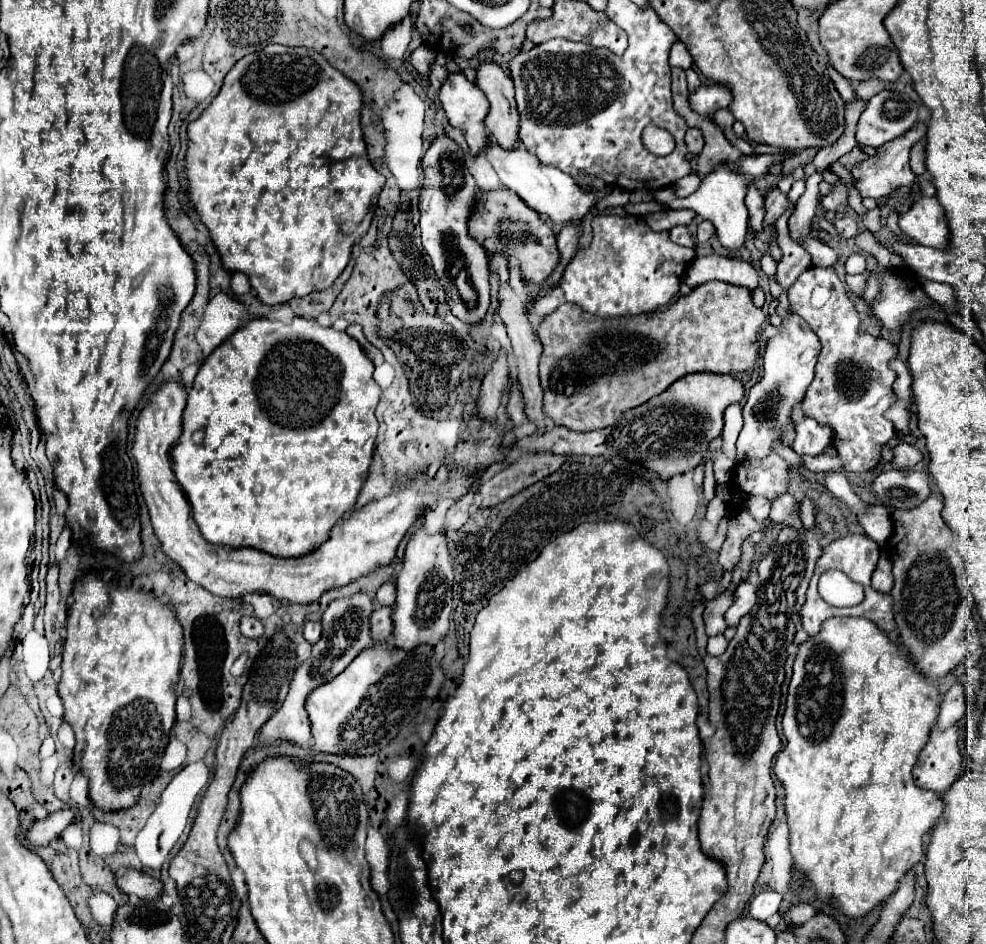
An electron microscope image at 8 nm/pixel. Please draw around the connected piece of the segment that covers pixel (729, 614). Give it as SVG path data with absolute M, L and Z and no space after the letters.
M741 582L733 594L733 604L725 612L725 622L727 626L737 626L739 620L755 606L757 602L757 586L749 582Z

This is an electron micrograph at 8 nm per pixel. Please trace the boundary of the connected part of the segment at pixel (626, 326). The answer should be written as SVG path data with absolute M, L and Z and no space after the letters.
M717 280L693 288L687 296L681 296L665 310L645 312L639 316L601 318L577 308L575 304L561 304L543 318L535 332L543 344L543 356L539 364L541 386L545 390L543 410L555 426L565 426L573 432L615 426L625 410L651 400L675 380L691 372L737 374L751 370L761 350L757 340L761 326L763 310L755 308L751 290Z

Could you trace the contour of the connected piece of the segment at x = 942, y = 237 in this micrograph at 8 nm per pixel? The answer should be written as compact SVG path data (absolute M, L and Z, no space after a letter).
M919 198L911 210L899 218L899 226L923 246L947 248L949 244L945 210L937 198Z

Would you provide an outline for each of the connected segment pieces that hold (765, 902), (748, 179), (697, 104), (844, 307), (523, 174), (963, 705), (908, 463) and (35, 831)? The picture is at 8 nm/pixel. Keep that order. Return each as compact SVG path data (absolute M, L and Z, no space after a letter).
M761 892L751 898L749 902L749 914L755 920L769 920L773 914L777 914L781 902L781 894L777 892Z
M785 150L779 154L761 154L761 156L741 156L741 160L735 164L735 172L731 168L731 164L719 164L715 166L705 180L701 180L699 188L687 196L687 198L677 198L673 194L671 188L663 188L655 192L655 200L659 202L669 202L671 208L689 208L693 210L697 216L701 216L703 220L711 220L715 230L717 230L717 238L721 240L723 246L727 246L729 250L739 250L739 246L743 246L745 242L745 234L747 234L747 206L745 206L745 194L751 182L755 182L757 178L763 178L769 174L771 166L775 164L783 164L785 162Z
M705 84L701 86L697 92L689 94L689 102L693 106L695 112L699 112L701 116L713 114L719 108L727 108L731 104L733 96L729 86L721 86L721 84Z
M807 268L789 288L789 302L791 310L813 328L823 346L815 366L815 378L803 398L803 412L833 428L833 446L839 452L843 470L873 470L879 462L881 448L895 438L893 422L885 418L885 410L897 400L891 388L897 374L889 366L897 356L897 346L861 330L855 304L847 298L845 284L833 268Z
M491 144L485 150L485 156L491 162L493 170L497 172L497 176L501 178L501 182L509 190L517 192L523 202L527 202L539 214L545 214L557 226L581 224L583 216L589 212L589 208L593 206L593 202L599 196L605 196L605 192L585 194L569 174L557 170L557 166L545 166L545 164L541 164L529 150L511 150L509 152L509 150L503 150L501 146Z
M957 683L946 693L941 705L939 716L935 720L935 726L939 730L945 730L959 722L968 710L968 697L965 686Z
M901 442L901 444L895 448L895 460L893 460L893 466L895 466L895 468L913 468L913 466L917 466L921 460L923 460L923 452L921 452L915 444Z
M59 810L43 820L35 820L27 830L27 840L35 846L45 846L55 840L73 822L71 810Z

